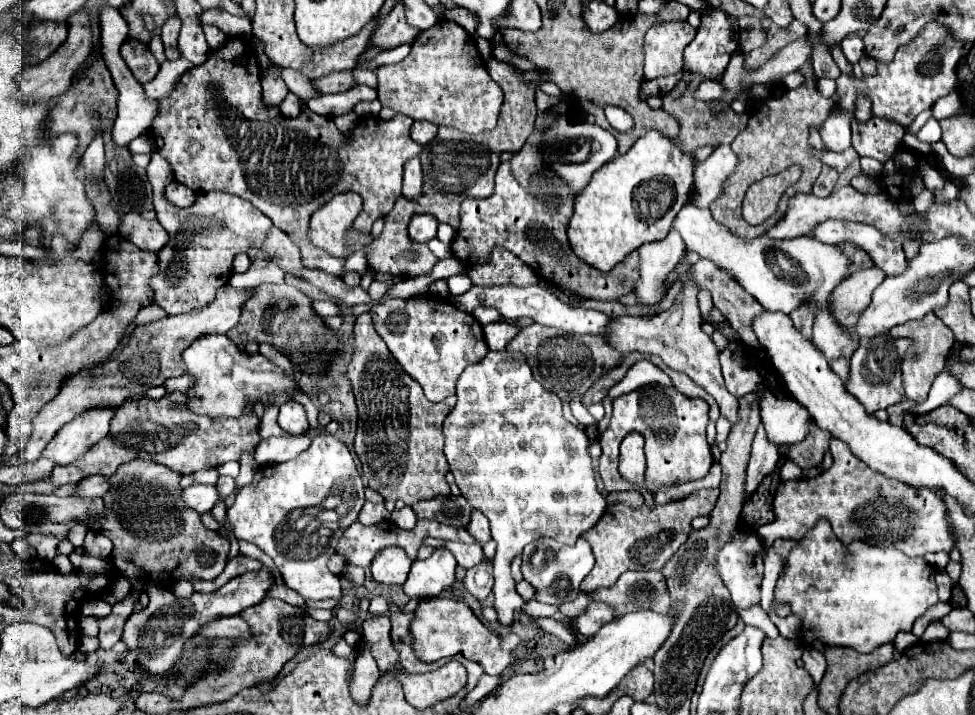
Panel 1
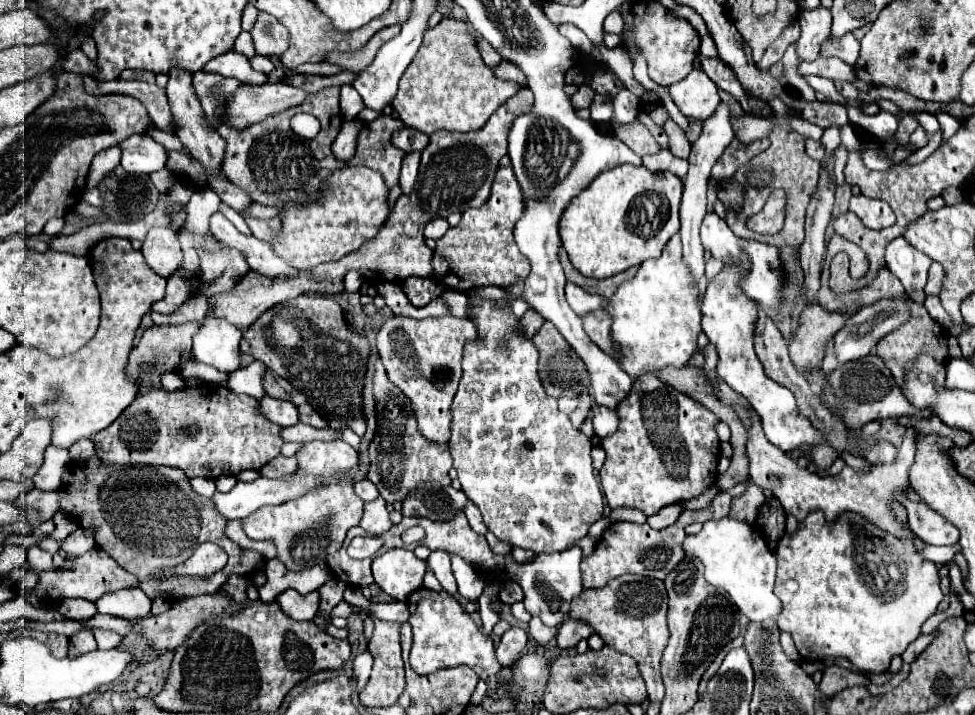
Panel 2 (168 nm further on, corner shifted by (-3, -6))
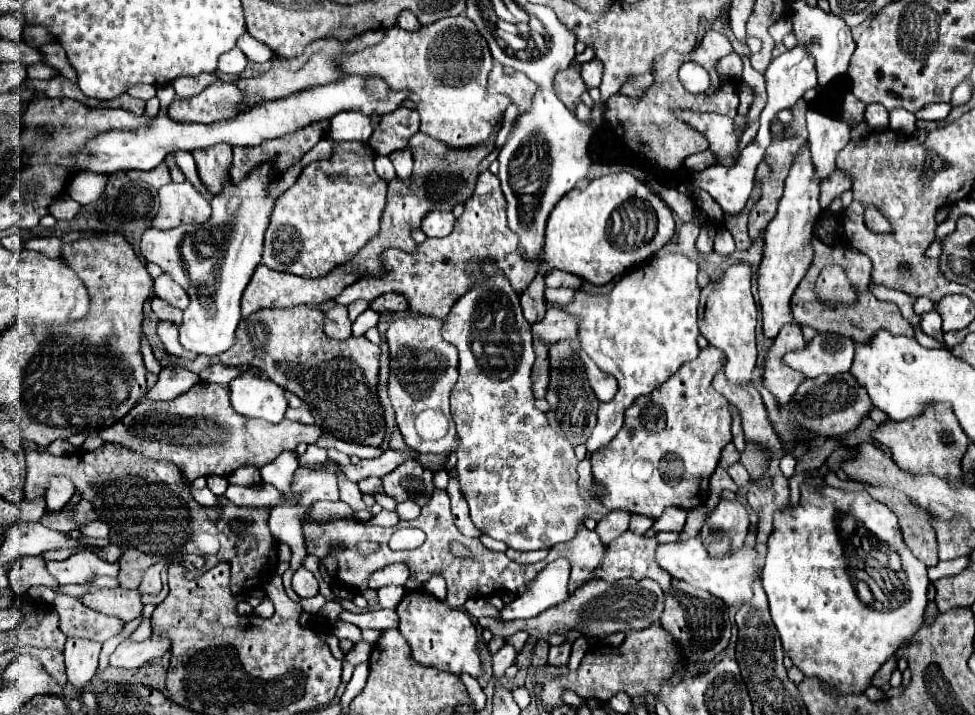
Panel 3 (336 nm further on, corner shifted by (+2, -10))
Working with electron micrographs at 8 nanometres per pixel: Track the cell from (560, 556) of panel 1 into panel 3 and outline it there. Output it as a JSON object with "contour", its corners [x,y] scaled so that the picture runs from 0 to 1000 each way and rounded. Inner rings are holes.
{"contour":[[[579,780],[561,789],[559,797],[555,797],[545,814],[545,825],[541,831],[530,834],[524,845],[518,845],[518,850],[512,856],[512,867],[522,870],[532,864],[547,864],[563,848],[579,842],[584,836],[582,814],[584,786]]]}

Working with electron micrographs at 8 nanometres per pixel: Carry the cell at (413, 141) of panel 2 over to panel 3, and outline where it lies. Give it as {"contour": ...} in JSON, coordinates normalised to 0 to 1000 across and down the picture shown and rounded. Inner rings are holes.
{"contour":[[[415,148],[407,151],[401,159],[391,162],[391,171],[385,176],[378,199],[387,215],[401,215],[405,210],[417,207],[417,199],[424,187],[430,185],[430,159]]]}

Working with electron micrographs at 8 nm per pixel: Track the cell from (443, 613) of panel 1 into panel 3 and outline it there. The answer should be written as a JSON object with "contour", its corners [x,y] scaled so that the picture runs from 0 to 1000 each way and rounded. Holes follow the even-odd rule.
{"contour":[[[419,828],[413,834],[405,856],[409,862],[409,884],[419,898],[422,915],[430,929],[461,937],[465,943],[479,940],[485,948],[493,943],[491,892],[485,870],[475,853],[465,853],[438,828]]]}

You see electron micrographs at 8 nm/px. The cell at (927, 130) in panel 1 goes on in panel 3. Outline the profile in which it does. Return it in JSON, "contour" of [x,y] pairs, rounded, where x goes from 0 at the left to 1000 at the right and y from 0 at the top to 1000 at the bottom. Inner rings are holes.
{"contour":[[[918,151],[912,157],[912,162],[914,162],[914,182],[916,185],[922,185],[922,187],[936,187],[938,185],[941,165],[936,157]]]}

